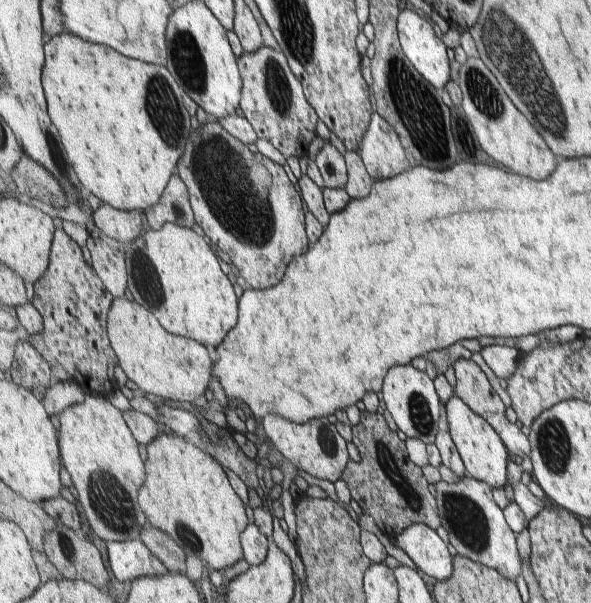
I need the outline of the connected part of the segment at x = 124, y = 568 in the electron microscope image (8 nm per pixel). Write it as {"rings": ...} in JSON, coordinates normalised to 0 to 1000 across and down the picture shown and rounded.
{"rings":[[[237,896],[181,899],[183,927],[198,960],[227,965],[237,957],[283,954],[286,942]]]}

